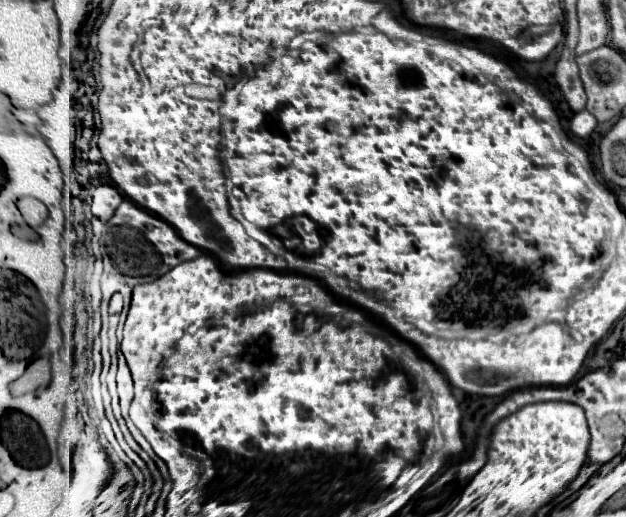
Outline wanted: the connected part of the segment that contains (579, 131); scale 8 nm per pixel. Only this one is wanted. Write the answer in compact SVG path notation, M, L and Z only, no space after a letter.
M582 110L582 112L578 112L578 114L572 118L570 130L572 130L578 138L588 138L588 136L594 132L596 124L598 124L598 120L596 120L590 112Z

